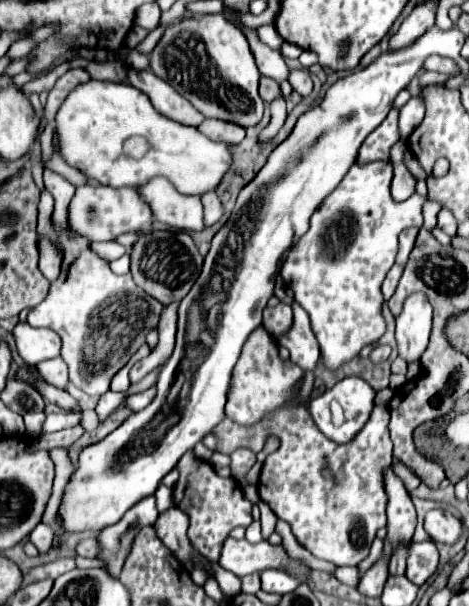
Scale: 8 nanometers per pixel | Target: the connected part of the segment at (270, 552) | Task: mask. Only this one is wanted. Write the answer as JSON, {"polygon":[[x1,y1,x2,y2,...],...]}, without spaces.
{"polygon":[[227,539,223,543,219,565,237,577,261,573,265,569,281,569,301,583,309,583,311,569,301,561,287,555,283,545,271,545,269,541,249,543,247,539]]}

